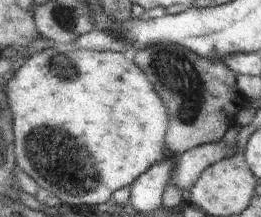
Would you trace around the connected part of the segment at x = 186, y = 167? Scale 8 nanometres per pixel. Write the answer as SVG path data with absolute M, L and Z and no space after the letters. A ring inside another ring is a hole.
M223 140L189 149L175 156L174 171L169 183L173 183L187 194L187 190L195 184L203 170L216 162L231 158L236 150L237 145L228 144Z

